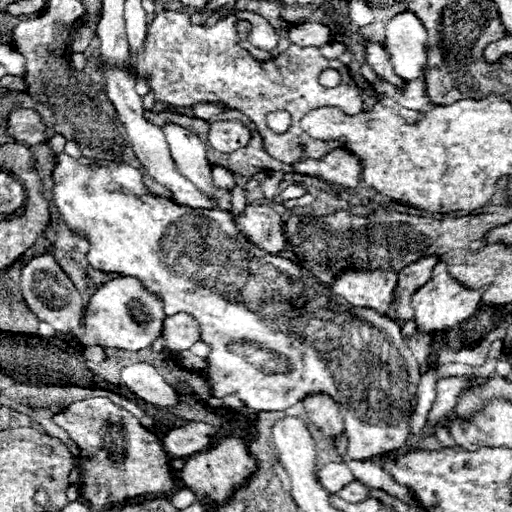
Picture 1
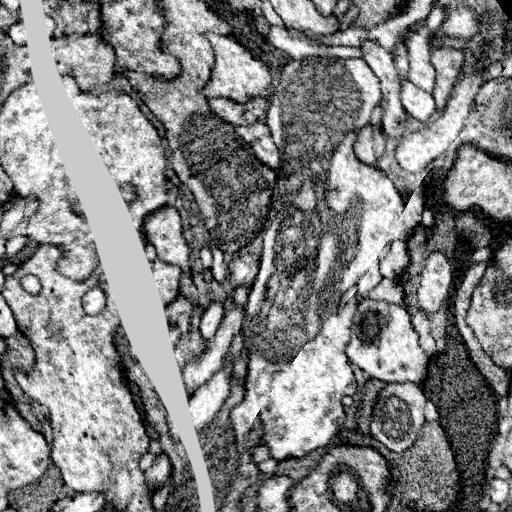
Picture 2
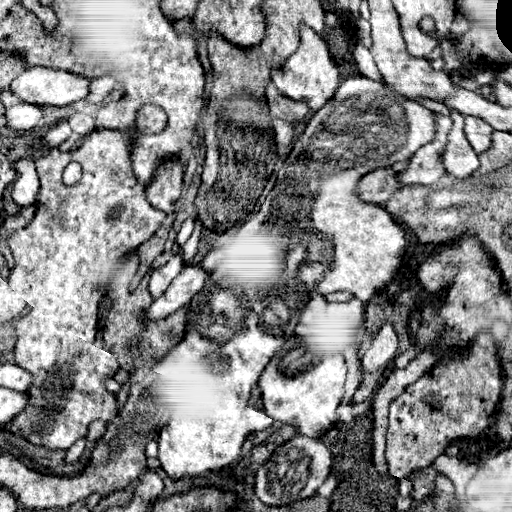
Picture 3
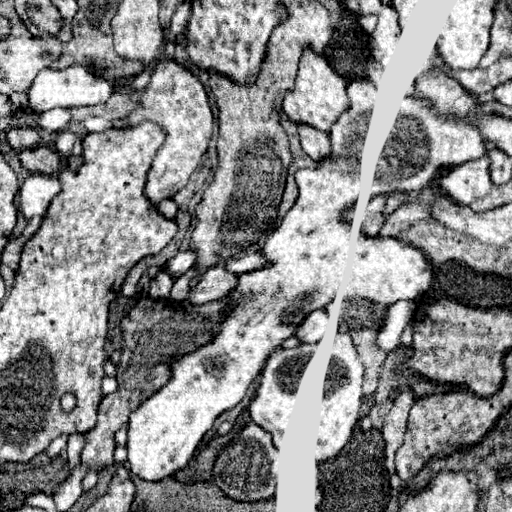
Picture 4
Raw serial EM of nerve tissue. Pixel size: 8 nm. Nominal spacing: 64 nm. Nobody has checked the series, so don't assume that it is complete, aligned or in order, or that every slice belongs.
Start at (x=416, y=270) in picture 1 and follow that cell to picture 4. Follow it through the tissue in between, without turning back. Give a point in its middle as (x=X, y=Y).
(x=315, y=144)

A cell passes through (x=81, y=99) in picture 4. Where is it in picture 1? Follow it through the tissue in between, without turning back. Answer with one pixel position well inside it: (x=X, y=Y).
(x=404, y=38)

